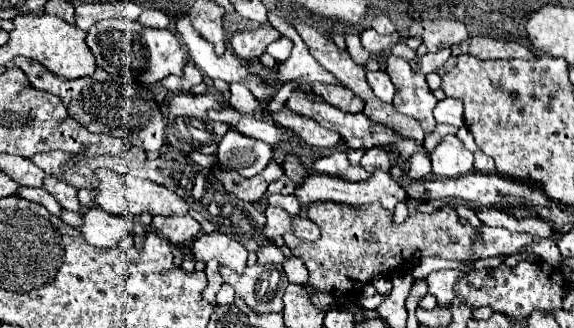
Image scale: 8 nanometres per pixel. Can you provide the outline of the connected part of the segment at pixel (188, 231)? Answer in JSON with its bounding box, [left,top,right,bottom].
[139,212,202,244]

